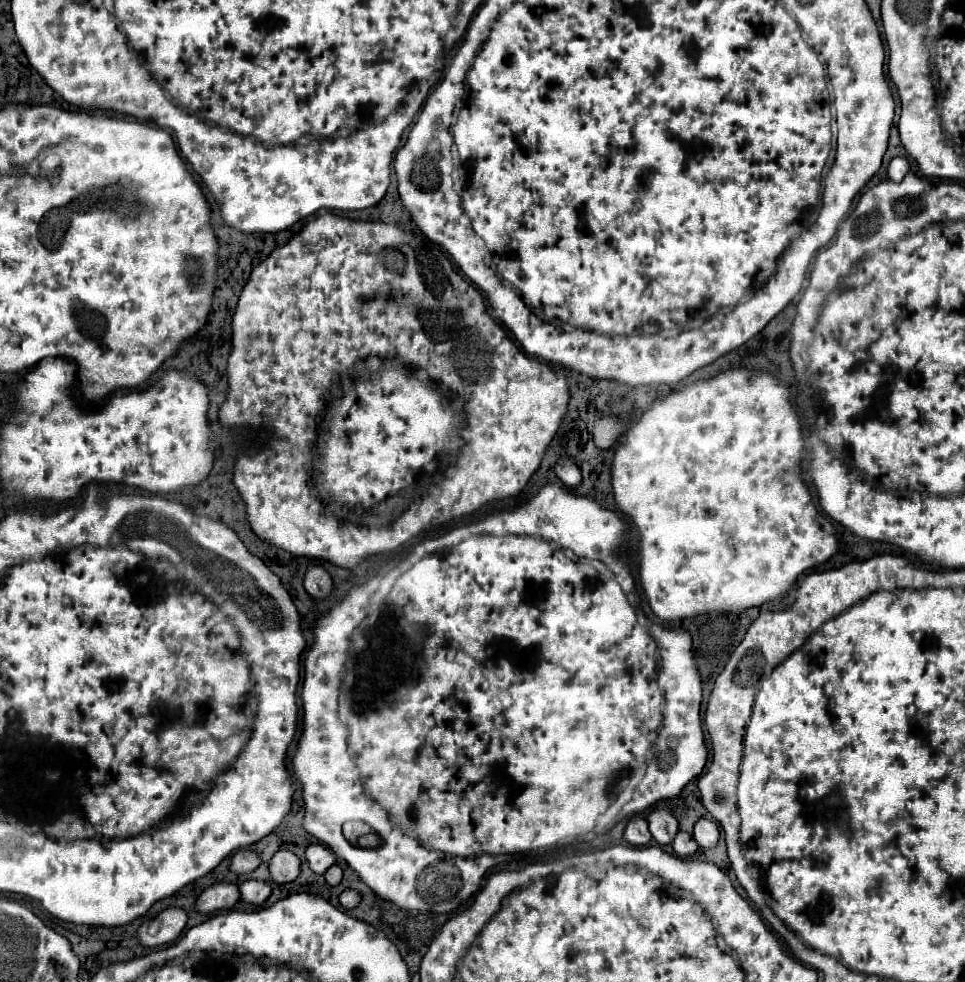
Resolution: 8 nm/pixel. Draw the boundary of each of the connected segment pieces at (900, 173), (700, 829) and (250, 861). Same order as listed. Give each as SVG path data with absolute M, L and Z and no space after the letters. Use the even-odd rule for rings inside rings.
M894 157L888 165L888 177L896 183L900 183L900 179L904 179L904 175L908 173L908 161L904 157Z
M700 819L700 821L696 821L696 825L694 825L692 837L696 839L696 843L698 843L700 847L710 849L710 847L714 847L714 845L718 843L720 831L718 831L718 827L716 827L714 821L710 821L710 819Z
M242 849L242 851L238 851L238 853L232 857L230 869L236 871L236 873L250 873L250 871L254 871L258 865L260 865L260 855L258 855L256 851Z

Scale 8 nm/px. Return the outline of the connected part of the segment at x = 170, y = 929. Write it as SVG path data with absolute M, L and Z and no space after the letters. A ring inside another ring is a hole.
M168 907L138 929L138 939L146 947L160 947L178 939L186 927L188 915L180 907Z

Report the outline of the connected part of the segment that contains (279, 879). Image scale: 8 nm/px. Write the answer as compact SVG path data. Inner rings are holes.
M278 851L270 861L270 875L276 883L290 883L300 875L300 859L292 851Z

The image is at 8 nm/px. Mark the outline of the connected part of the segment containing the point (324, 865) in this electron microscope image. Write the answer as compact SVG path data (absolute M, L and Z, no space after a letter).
M310 845L306 849L306 859L308 859L310 869L314 873L318 873L318 875L322 875L328 867L332 867L336 863L334 853L328 847L324 847L324 845Z

